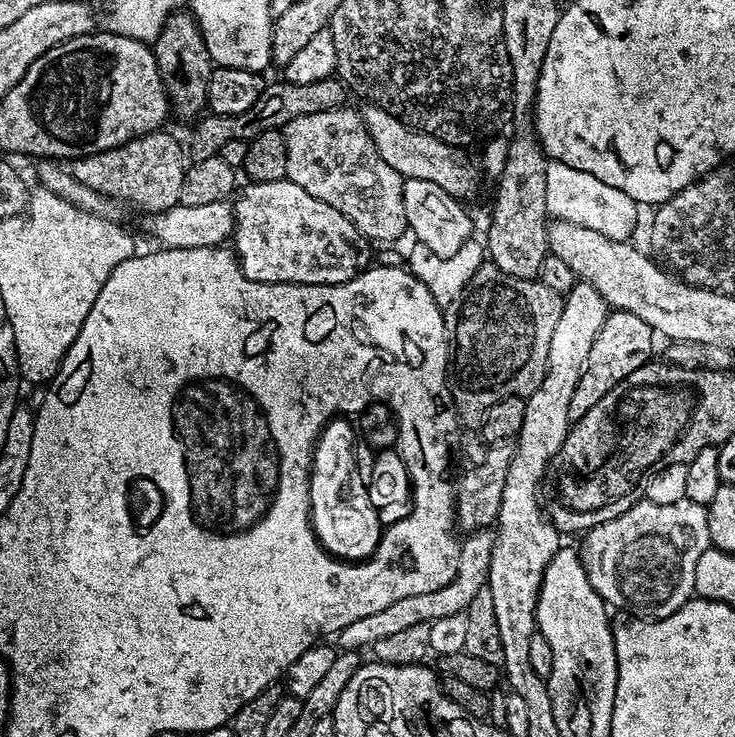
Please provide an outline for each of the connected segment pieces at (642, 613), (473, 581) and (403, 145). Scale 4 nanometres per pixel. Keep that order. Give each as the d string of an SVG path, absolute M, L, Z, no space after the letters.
M641 499L630 510L610 522L602 522L588 529L583 537L584 549L579 549L580 560L590 578L590 586L604 599L604 603L616 608L629 608L629 613L649 620L665 620L674 610L681 608L686 601L693 599L694 569L698 558L710 546L707 507L698 502L679 500L670 506L658 506L658 502Z
M477 530L465 535L460 546L458 570L454 578L446 582L446 586L442 586L442 590L430 590L430 594L410 594L410 598L401 598L400 601L386 606L386 610L378 610L378 614L366 614L366 618L358 618L358 622L350 622L350 626L335 633L335 647L345 652L364 650L379 639L390 638L392 634L402 632L409 626L418 623L433 624L438 618L446 618L449 614L466 611L474 594L478 594L478 590L482 590L487 585L493 539L493 533L488 530Z
M365 103L363 107L364 125L386 166L398 170L398 174L405 180L422 178L422 182L434 182L434 186L442 186L446 194L461 202L467 201L467 196L475 194L476 176L472 173L471 162L464 157L465 153L461 149L420 132L417 128L411 128L409 124L403 124L376 104Z

